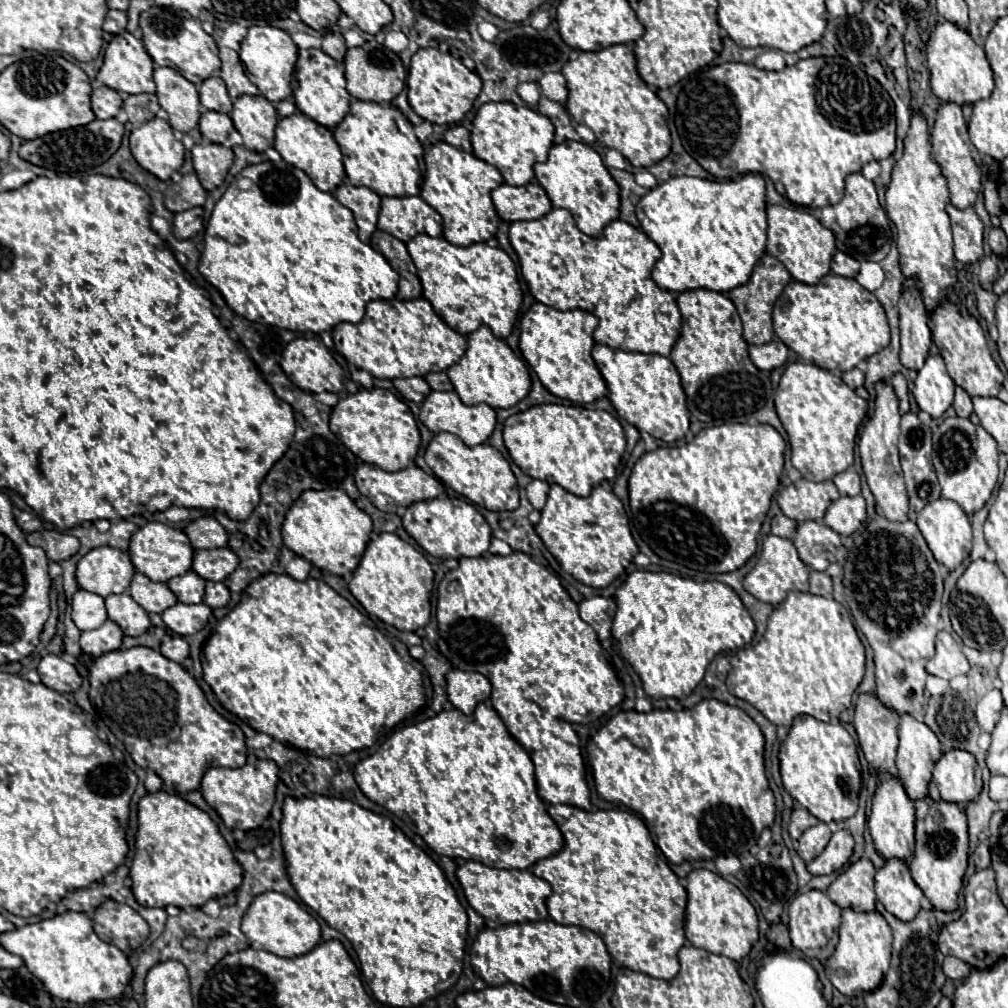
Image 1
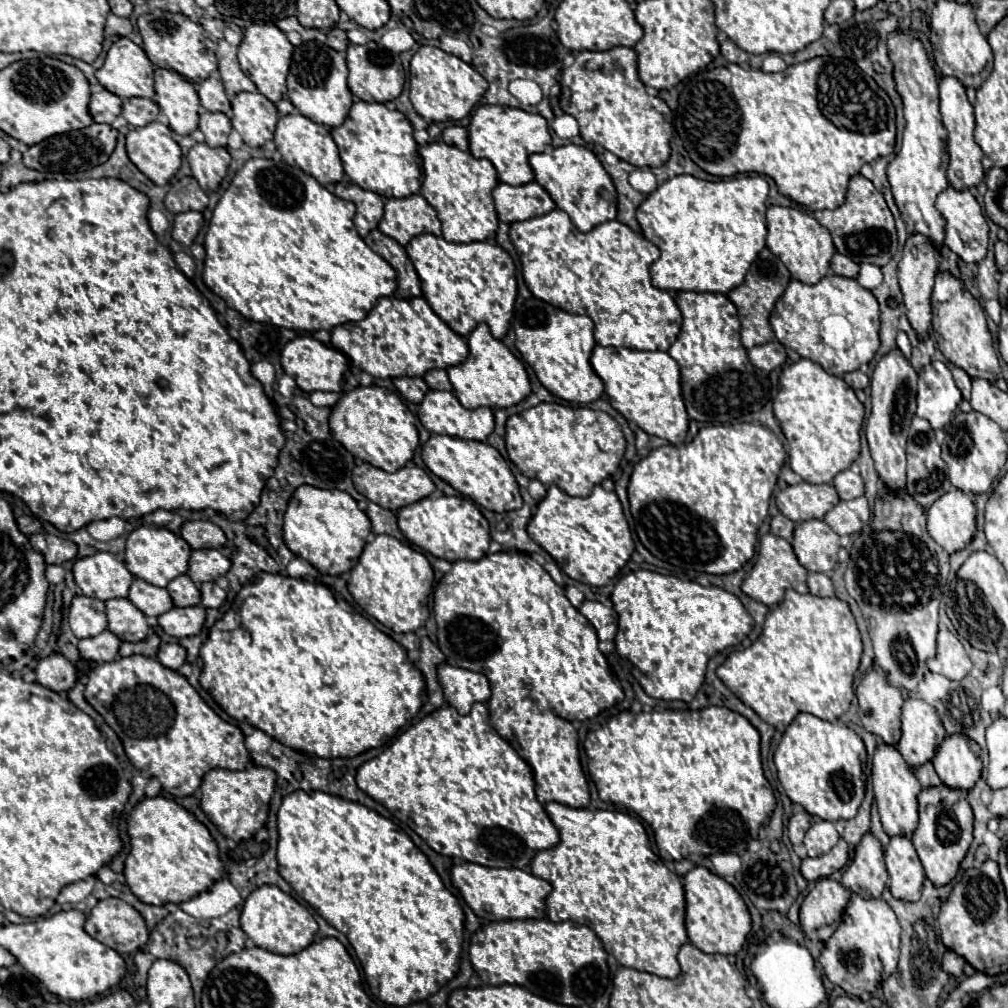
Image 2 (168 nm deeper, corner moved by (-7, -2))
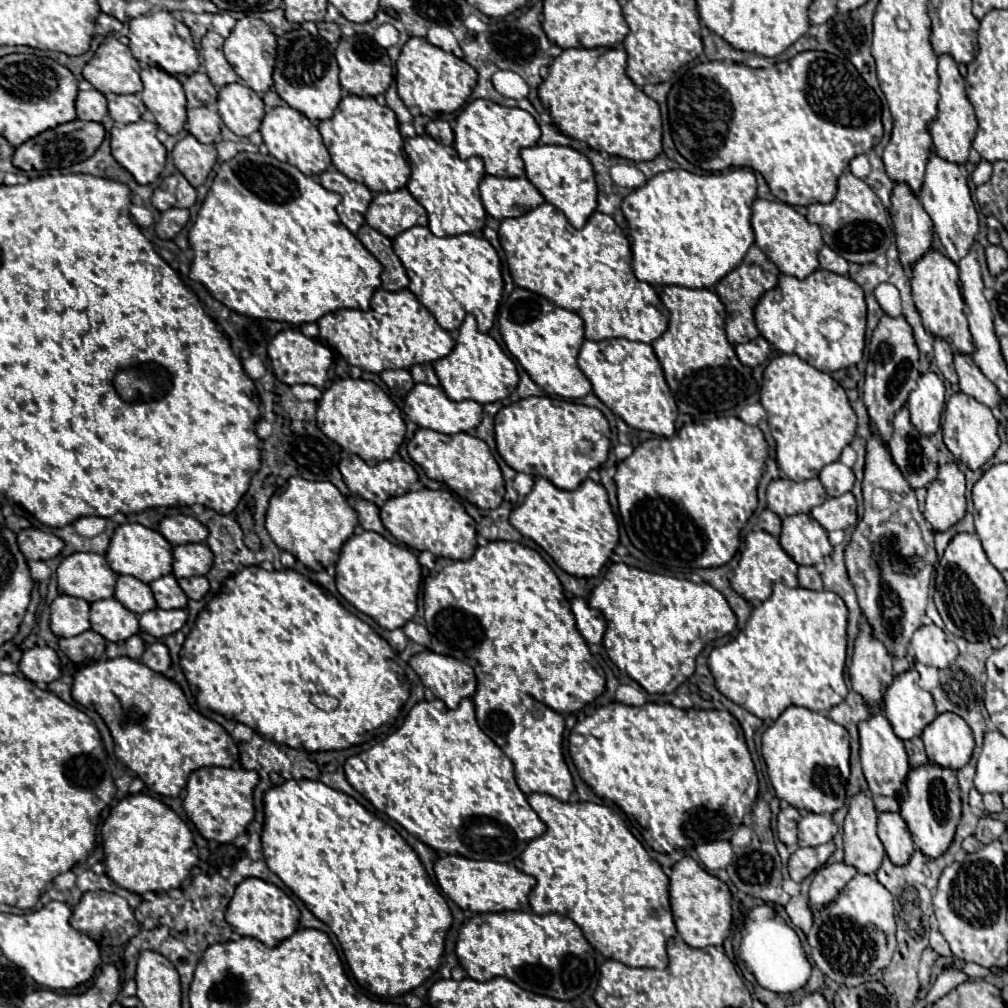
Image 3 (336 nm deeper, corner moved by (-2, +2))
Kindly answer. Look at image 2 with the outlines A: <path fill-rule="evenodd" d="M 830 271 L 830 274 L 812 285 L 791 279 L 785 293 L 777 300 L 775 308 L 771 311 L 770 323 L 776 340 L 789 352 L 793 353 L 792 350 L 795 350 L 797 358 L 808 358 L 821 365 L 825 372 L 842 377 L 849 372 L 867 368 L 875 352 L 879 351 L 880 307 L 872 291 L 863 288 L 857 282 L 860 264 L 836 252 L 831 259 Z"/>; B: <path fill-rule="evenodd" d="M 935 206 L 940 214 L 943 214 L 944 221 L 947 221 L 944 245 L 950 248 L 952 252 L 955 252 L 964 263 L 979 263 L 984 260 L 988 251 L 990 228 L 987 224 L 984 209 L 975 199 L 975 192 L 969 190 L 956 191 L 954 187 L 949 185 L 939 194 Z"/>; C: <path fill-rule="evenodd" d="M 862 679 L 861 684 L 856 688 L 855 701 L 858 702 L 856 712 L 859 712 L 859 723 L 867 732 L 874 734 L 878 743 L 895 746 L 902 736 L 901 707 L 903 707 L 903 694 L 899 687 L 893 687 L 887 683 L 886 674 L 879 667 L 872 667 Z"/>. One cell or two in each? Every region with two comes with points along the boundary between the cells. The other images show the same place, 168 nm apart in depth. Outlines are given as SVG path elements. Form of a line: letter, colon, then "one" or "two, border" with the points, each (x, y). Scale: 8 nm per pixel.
A: two, border (831, 272), (844, 275), (856, 279)
B: one
C: one

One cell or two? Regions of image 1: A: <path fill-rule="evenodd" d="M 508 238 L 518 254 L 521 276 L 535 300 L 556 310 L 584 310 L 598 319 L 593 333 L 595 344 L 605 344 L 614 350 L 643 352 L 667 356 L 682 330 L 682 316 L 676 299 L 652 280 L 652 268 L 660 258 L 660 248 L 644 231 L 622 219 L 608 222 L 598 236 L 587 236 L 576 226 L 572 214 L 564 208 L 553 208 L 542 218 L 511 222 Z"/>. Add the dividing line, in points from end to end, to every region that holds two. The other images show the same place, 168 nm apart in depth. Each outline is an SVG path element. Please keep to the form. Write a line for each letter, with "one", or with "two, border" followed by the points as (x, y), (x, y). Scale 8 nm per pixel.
A: one

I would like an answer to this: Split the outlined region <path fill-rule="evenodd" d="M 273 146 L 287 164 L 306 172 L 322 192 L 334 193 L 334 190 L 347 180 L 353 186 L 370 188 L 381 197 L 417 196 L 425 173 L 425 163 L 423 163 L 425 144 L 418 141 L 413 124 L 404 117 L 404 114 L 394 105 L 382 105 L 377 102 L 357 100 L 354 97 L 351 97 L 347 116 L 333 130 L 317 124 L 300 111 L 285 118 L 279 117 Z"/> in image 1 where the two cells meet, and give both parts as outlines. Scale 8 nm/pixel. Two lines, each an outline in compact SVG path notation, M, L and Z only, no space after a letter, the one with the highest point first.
M351 97L347 116L332 131L342 151L346 180L353 186L370 188L381 197L419 195L425 144L418 141L413 124L394 105Z
M300 111L285 118L278 118L273 146L287 164L306 172L306 175L322 192L334 193L334 190L347 179L342 151L336 143L333 131L317 124Z

